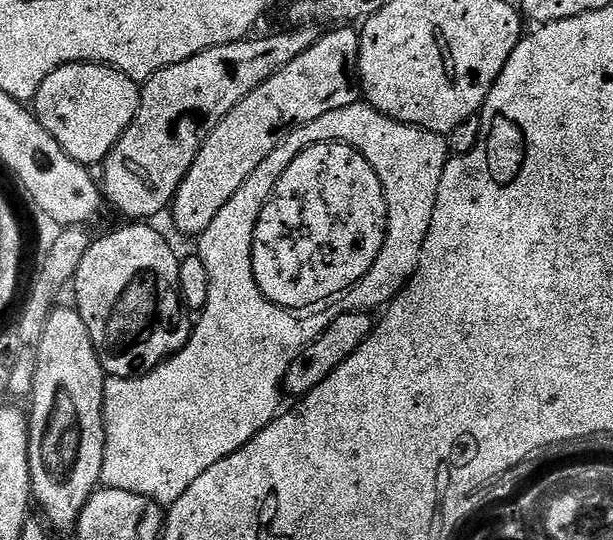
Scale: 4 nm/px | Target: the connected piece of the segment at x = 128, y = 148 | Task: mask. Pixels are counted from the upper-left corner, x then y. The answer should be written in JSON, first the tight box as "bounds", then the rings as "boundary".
{"bounds":[101,25,321,219],"boundary":[[[300,25],[290,30],[292,33],[275,33],[272,37],[259,37],[256,41],[244,39],[225,43],[221,47],[213,47],[177,63],[173,67],[165,67],[157,71],[142,86],[139,95],[139,110],[133,119],[133,123],[123,137],[115,145],[110,155],[107,156],[103,169],[103,181],[101,177],[101,188],[108,206],[111,205],[119,213],[124,213],[127,219],[155,219],[159,212],[166,210],[171,202],[175,200],[177,191],[189,171],[193,167],[193,159],[201,151],[205,139],[261,83],[265,83],[277,71],[285,71],[297,55],[305,55],[309,47],[313,47],[319,42],[321,29],[318,25]]]}

